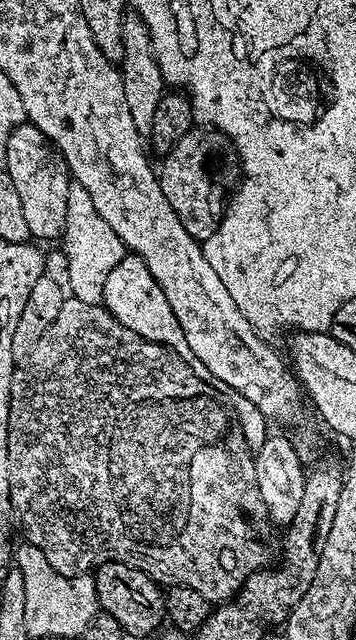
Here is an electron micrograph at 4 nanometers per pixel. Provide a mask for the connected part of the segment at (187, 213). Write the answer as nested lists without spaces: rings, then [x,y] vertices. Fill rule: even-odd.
[[[192,127],[184,137],[177,139],[175,146],[166,153],[162,161],[163,166],[158,166],[157,176],[165,199],[169,199],[169,207],[177,211],[177,219],[181,219],[181,227],[185,227],[185,231],[189,231],[189,235],[193,235],[195,241],[200,243],[207,241],[209,235],[217,231],[223,212],[227,210],[228,200],[241,177],[241,162],[234,145],[227,136],[218,133],[216,129]]]

